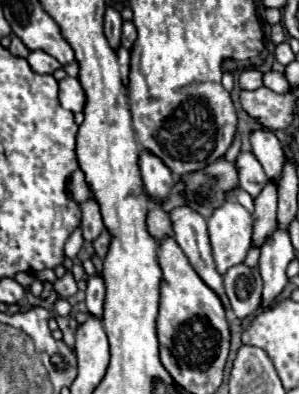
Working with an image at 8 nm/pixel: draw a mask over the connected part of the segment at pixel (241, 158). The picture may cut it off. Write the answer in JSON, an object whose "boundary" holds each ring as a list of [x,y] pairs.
{"boundary":[[[241,152],[237,156],[235,164],[239,168],[239,184],[241,184],[241,188],[247,190],[251,198],[257,198],[259,192],[263,190],[263,186],[269,182],[269,178],[265,176],[265,170],[261,168],[259,160],[251,152]]]}

